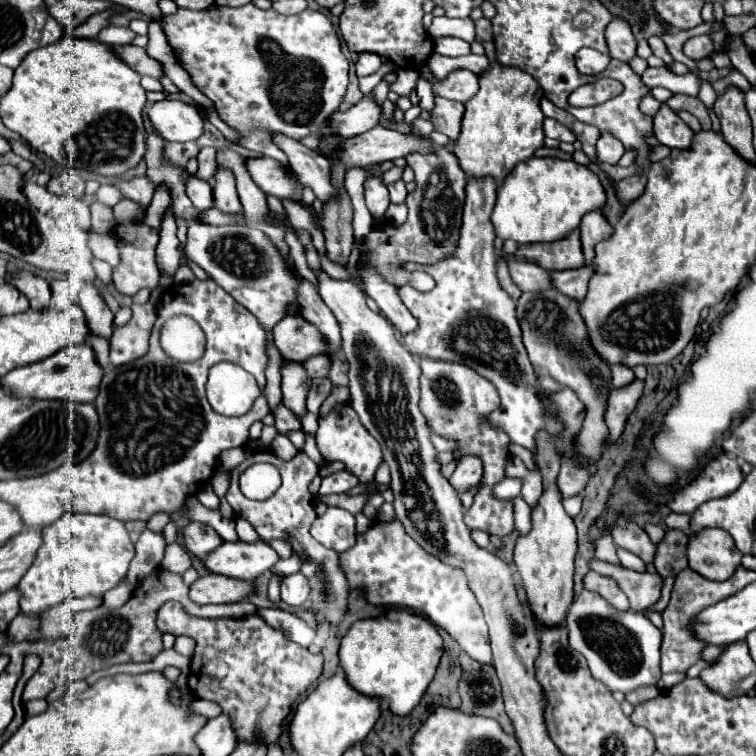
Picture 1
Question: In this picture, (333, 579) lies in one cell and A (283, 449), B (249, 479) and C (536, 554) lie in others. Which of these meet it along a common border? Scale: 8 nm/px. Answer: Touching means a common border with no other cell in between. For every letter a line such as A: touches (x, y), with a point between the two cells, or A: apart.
A: touches (282, 458)
B: touches (272, 493)
C: apart

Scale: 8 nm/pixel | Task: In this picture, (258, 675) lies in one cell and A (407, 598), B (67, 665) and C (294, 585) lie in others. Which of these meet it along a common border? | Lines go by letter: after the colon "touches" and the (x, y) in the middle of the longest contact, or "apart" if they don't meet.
A: apart
B: touches (183, 609)
C: apart

